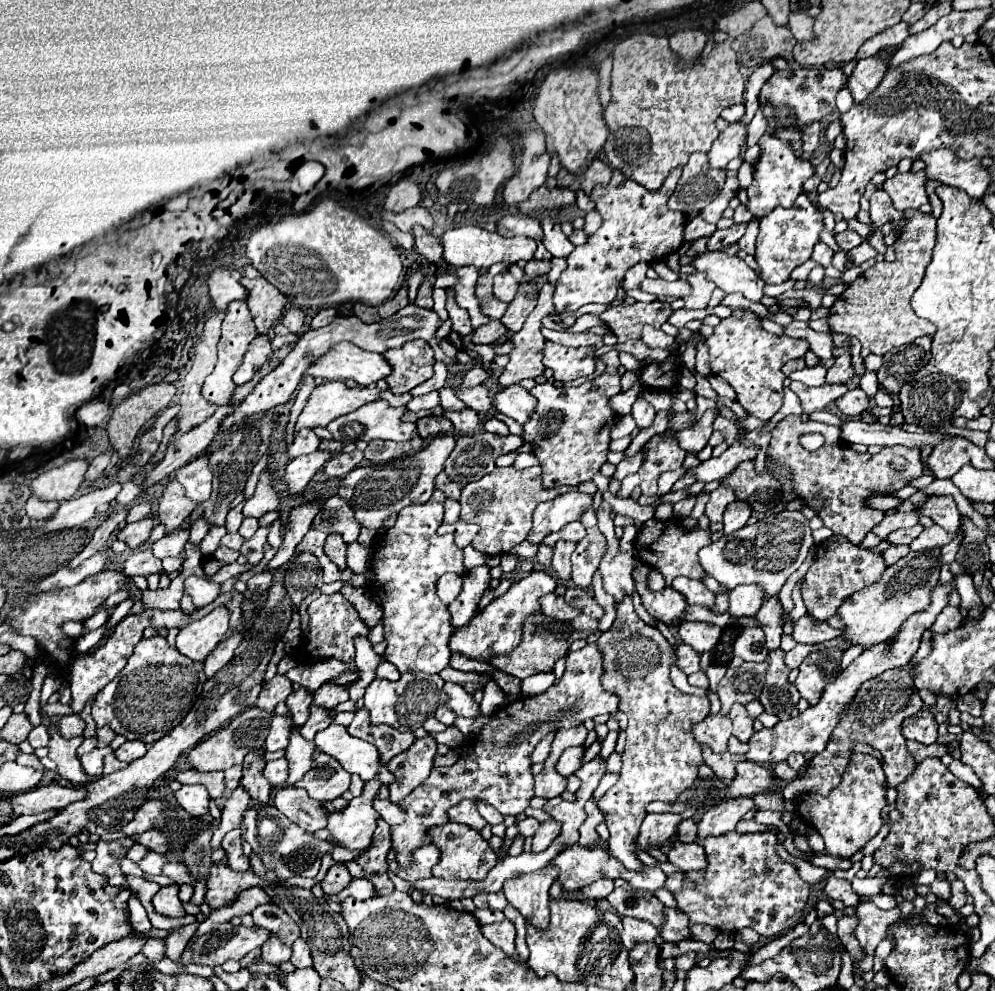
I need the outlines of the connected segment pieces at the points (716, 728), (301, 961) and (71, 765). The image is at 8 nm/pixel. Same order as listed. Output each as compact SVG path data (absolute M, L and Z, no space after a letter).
M720 713L708 715L700 723L696 723L692 727L692 731L700 745L708 745L708 747L712 747L712 751L724 753L728 739L732 735L732 721L728 715L720 715Z
M296 939L292 945L292 959L296 969L304 969L304 967L312 967L312 955L310 955L310 947L306 945L304 939Z
M54 715L50 717L50 727L48 727L48 733L50 733L50 741L48 741L48 757L56 763L56 771L76 783L76 785L84 785L90 781L90 777L84 777L84 771L80 769L80 759L76 755L76 749L78 745L84 741L84 737L74 737L74 739L64 739L60 733L54 733L54 723L58 723L60 717Z

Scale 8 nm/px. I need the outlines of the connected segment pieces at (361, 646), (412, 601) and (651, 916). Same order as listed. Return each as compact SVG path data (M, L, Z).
M357 637L354 644L355 663L362 675L360 681L350 687L350 699L358 701L364 695L364 689L375 679L375 671L381 664L382 657L374 652L372 643L366 637Z
M436 489L430 497L430 501L422 505L408 505L398 513L396 525L382 533L380 541L374 543L374 557L372 557L372 571L374 581L370 585L372 593L378 597L382 609L384 609L384 639L386 639L386 651L384 659L394 663L400 673L440 673L444 667L448 667L450 651L448 641L452 635L452 625L448 625L448 609L436 595L436 581L444 573L464 573L462 563L462 551L454 545L452 537L440 537L436 529L442 523L444 515L444 493Z
M624 883L622 887L616 887L606 901L618 911L622 917L636 917L636 919L648 919L652 925L660 929L664 919L664 905L646 891L634 889L630 883Z

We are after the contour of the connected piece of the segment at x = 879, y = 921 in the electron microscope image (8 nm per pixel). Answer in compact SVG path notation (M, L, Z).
M862 901L856 909L856 915L858 915L856 937L862 943L862 947L866 949L867 954L863 960L853 964L853 972L862 975L872 970L874 949L882 941L882 937L886 937L888 925L892 925L892 921L904 919L906 915L900 911L900 907L894 907L890 911L882 911L876 905L872 905L870 901Z

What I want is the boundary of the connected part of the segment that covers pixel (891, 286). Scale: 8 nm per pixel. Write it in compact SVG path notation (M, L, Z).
M882 189L870 197L870 217L874 225L884 225L886 221L894 221L896 229L902 225L900 239L894 243L896 261L878 261L872 269L864 271L854 283L850 283L830 309L828 325L836 333L856 337L862 347L868 347L872 353L884 355L894 347L912 343L924 335L932 337L936 333L936 325L916 317L910 307L910 297L920 287L924 271L932 261L932 249L936 245L936 219L930 213L924 215L920 211L900 213Z

